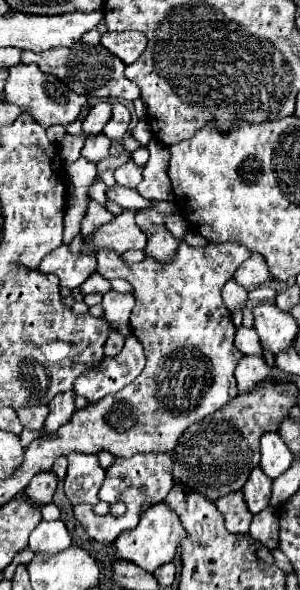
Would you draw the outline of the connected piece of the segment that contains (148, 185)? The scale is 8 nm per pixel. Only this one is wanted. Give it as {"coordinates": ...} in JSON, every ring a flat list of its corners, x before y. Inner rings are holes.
{"coordinates":[[153,139,147,145,151,157,143,169,143,181,139,183,139,187,135,187,135,191,139,195,143,195,145,199,151,201,171,201,171,183,167,179,167,147,159,145,157,139]]}

